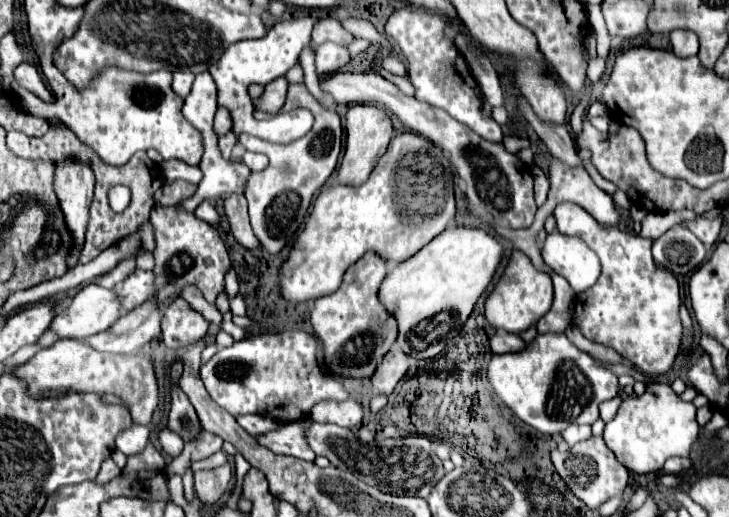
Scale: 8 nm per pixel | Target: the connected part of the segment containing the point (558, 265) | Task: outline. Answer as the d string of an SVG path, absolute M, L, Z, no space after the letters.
M562 233L546 237L542 257L548 267L562 275L576 293L590 289L600 277L600 261L584 241Z

